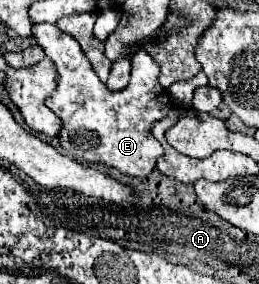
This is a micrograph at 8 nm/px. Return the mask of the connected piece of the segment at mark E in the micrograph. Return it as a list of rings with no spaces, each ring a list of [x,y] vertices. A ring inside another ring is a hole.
[[[34,24],[32,34],[47,58],[53,60],[59,72],[59,86],[45,104],[61,116],[63,130],[59,134],[65,152],[79,162],[99,162],[117,168],[123,174],[145,178],[153,172],[157,158],[164,153],[159,140],[149,132],[155,120],[169,114],[169,94],[159,84],[159,64],[145,48],[131,54],[131,82],[123,90],[109,90],[95,76],[91,62],[83,54],[73,36],[59,32],[55,24]],[[107,104],[107,108],[105,108]],[[137,120],[137,122],[135,122]],[[111,126],[111,130],[109,130]]]

